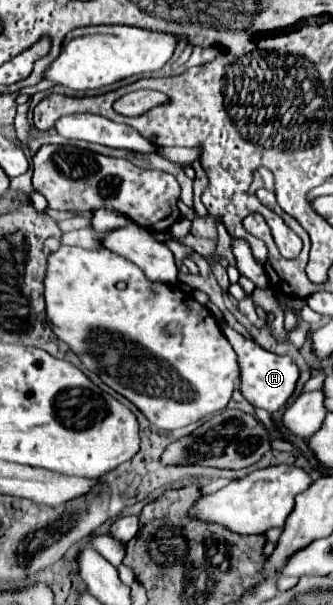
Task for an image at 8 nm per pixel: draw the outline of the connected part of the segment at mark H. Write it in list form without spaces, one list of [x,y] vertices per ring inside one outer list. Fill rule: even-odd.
[[[225,327],[223,333],[227,335],[229,343],[233,345],[235,353],[239,357],[239,367],[241,367],[241,383],[239,383],[239,389],[241,389],[243,397],[253,407],[261,407],[267,413],[275,413],[275,411],[283,409],[285,403],[289,401],[289,397],[293,395],[295,387],[297,387],[299,367],[295,365],[295,361],[291,357],[281,357],[281,355],[275,355],[275,353],[265,351],[255,341],[245,339],[237,331],[233,331],[231,327]]]

